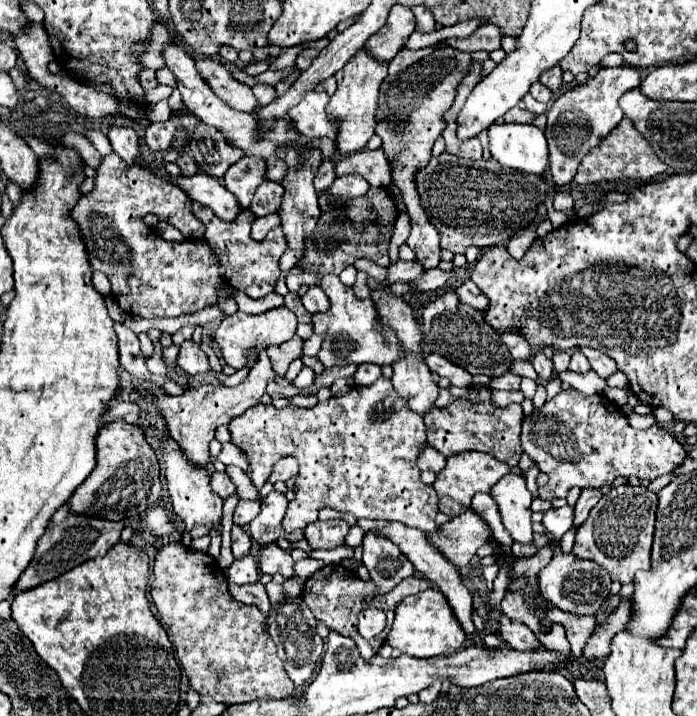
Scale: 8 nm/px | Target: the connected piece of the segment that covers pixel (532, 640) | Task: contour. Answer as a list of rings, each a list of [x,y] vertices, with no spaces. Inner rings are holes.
[[[499,615],[499,633],[501,639],[513,647],[513,649],[537,649],[539,647],[539,639],[535,637],[535,633],[521,621],[509,619],[505,615]]]

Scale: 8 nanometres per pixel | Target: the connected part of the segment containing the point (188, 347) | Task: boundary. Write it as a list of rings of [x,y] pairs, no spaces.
[[[185,341],[181,345],[181,351],[179,351],[179,357],[177,357],[177,365],[187,371],[189,375],[197,375],[197,373],[205,373],[209,371],[209,361],[207,361],[207,355],[201,351],[201,347],[193,341]]]

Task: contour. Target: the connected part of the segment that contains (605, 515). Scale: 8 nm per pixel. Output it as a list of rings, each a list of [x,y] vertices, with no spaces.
[[[619,485],[611,489],[603,499],[591,509],[587,521],[577,529],[573,553],[579,559],[591,559],[607,569],[615,581],[633,583],[639,569],[651,567],[651,541],[657,511],[657,495],[645,487]]]

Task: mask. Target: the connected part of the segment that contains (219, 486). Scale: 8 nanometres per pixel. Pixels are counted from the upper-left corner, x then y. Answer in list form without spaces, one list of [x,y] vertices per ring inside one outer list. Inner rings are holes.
[[[213,473],[211,475],[211,487],[213,487],[213,491],[219,495],[219,497],[229,497],[231,493],[235,493],[235,483],[229,479],[229,475],[227,473]]]

